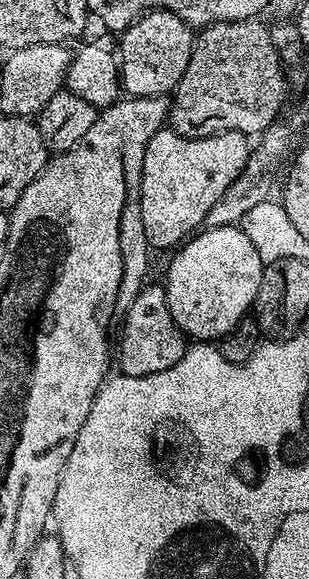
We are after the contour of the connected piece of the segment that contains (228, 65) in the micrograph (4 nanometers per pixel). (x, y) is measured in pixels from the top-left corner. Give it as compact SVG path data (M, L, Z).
M256 17L237 21L213 21L198 33L198 43L192 46L192 58L177 83L170 101L170 125L183 137L208 137L211 133L226 133L238 129L245 135L259 135L278 120L284 105L285 62L273 37L273 30Z

